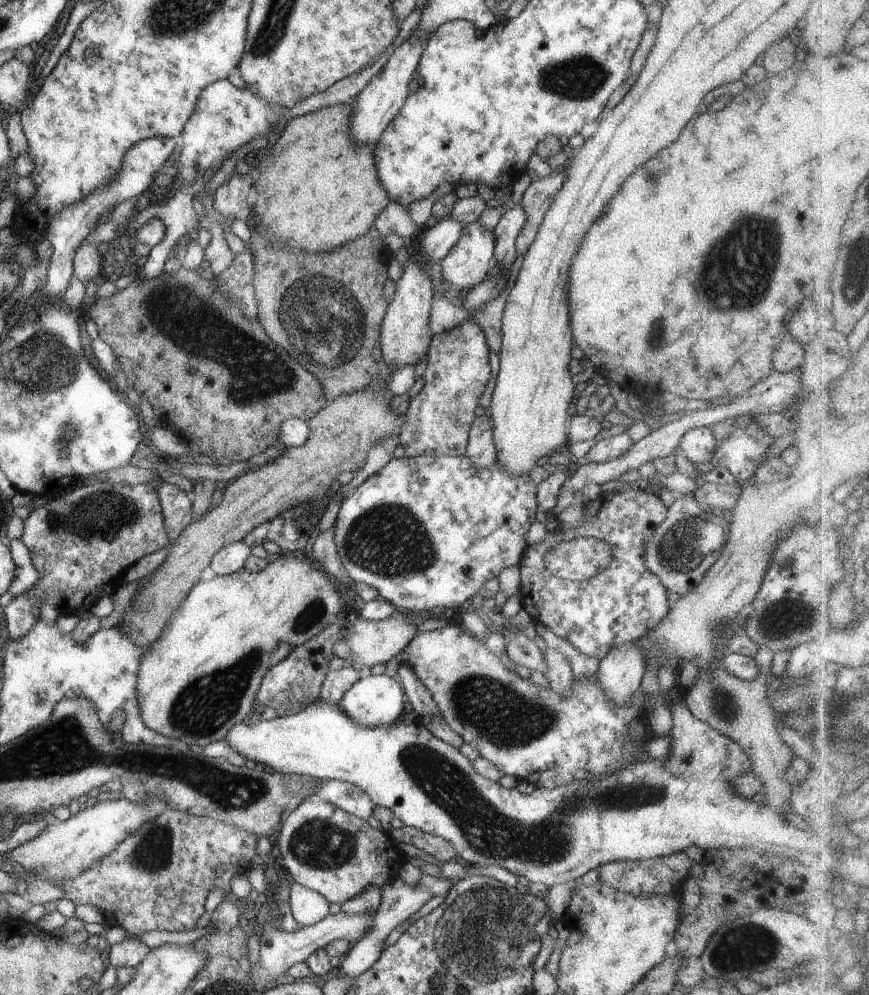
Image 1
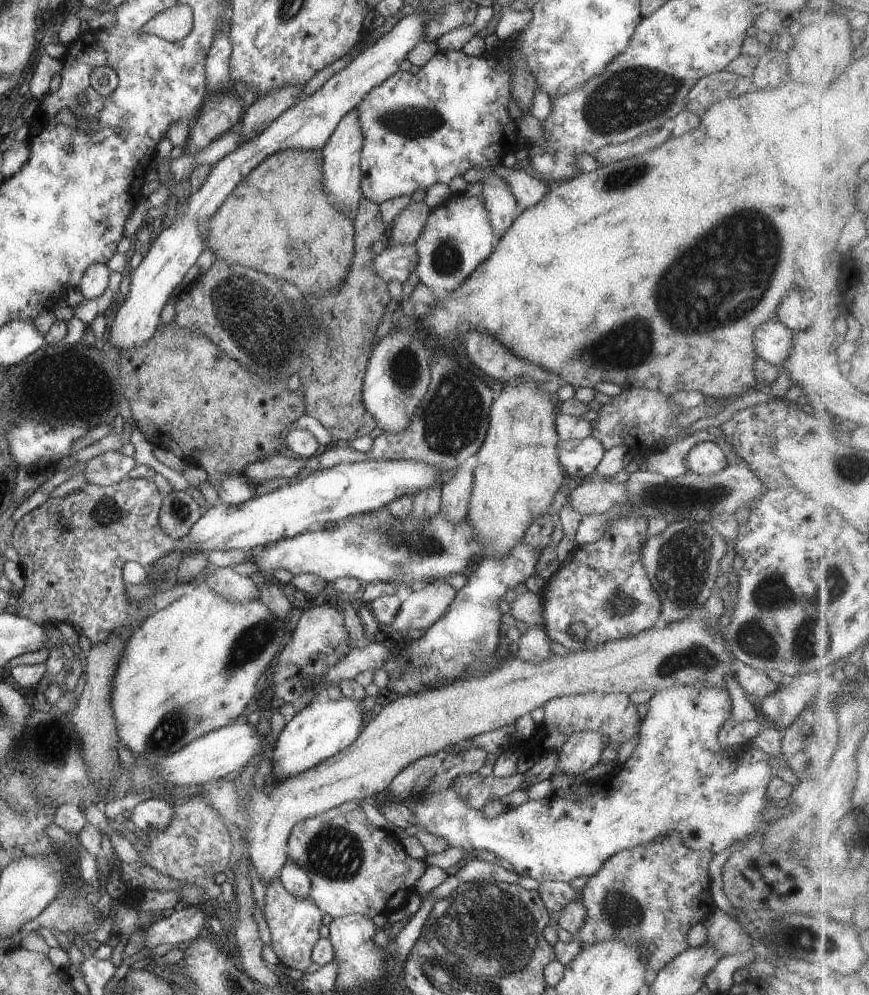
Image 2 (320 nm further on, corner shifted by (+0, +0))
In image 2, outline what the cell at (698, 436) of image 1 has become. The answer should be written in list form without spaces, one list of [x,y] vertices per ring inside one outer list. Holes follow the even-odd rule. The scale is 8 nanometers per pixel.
[[[697,442],[686,455],[686,464],[699,475],[710,476],[727,467],[726,456],[716,443]]]

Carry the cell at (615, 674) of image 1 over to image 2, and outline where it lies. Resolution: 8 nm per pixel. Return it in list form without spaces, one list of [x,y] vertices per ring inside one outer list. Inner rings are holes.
[[[575,732],[558,749],[557,765],[569,775],[588,775],[589,770],[600,761],[605,746],[601,733]]]

